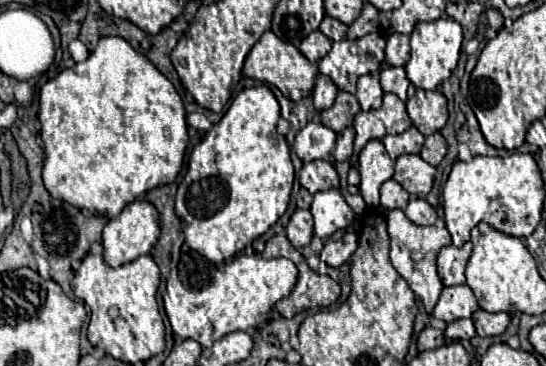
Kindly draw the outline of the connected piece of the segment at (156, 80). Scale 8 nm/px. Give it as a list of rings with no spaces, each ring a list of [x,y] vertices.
[[[101,37],[85,61],[63,69],[41,87],[39,123],[45,149],[43,181],[47,191],[79,209],[109,219],[117,217],[131,201],[145,197],[147,191],[173,183],[183,167],[189,143],[183,101],[173,83],[123,37]]]

